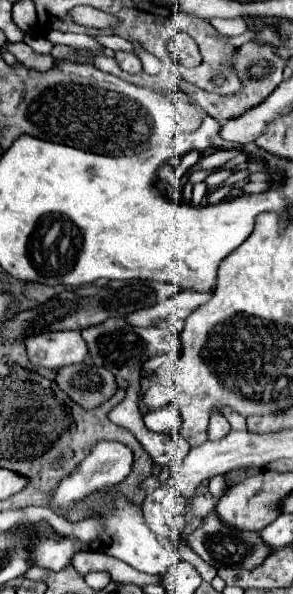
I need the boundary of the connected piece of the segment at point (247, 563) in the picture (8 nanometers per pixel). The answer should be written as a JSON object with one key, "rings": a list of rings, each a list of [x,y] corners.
{"rings":[[[212,512],[200,526],[196,532],[190,534],[188,538],[190,548],[204,558],[208,564],[212,564],[214,568],[256,568],[258,564],[264,562],[264,558],[272,552],[262,540],[258,532],[238,532],[234,528],[224,526],[218,518],[216,512]]]}

